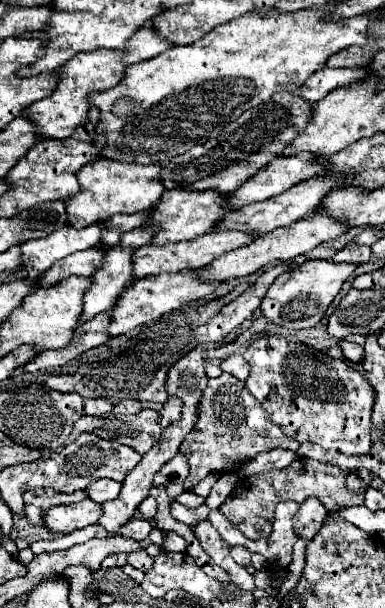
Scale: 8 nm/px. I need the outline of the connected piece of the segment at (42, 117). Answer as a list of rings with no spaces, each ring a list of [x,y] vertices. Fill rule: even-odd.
[[[141,27],[131,37],[127,47],[121,51],[91,51],[91,53],[83,51],[81,55],[75,55],[69,63],[59,67],[61,79],[55,93],[49,99],[41,99],[33,103],[31,107],[27,107],[25,115],[37,123],[37,133],[41,137],[43,135],[53,137],[53,139],[71,137],[77,127],[87,123],[87,111],[91,109],[91,101],[89,101],[91,91],[105,91],[105,89],[115,87],[125,77],[125,69],[129,65],[157,57],[169,47],[175,47],[175,45],[169,43],[165,37],[161,37],[155,27]]]

